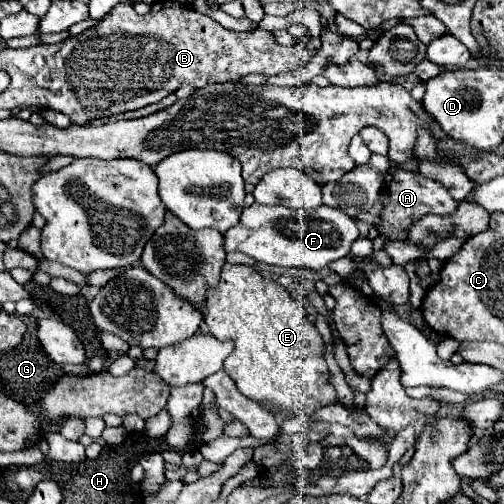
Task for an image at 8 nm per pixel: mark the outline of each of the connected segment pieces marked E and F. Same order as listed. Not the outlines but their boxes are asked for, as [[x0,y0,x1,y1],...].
[[204,264,338,420],[224,204,358,270]]

